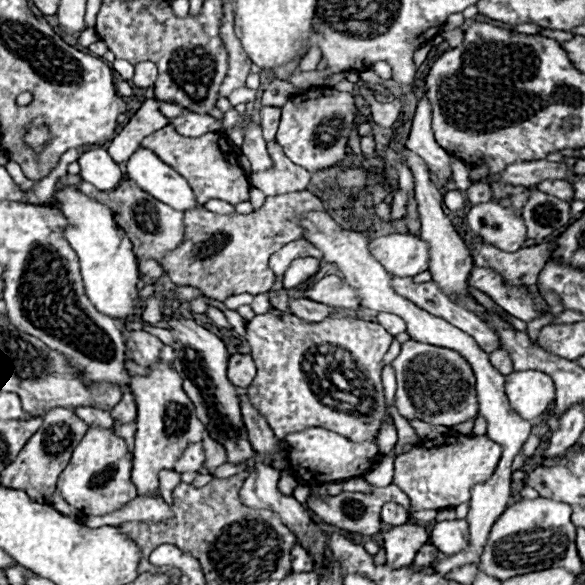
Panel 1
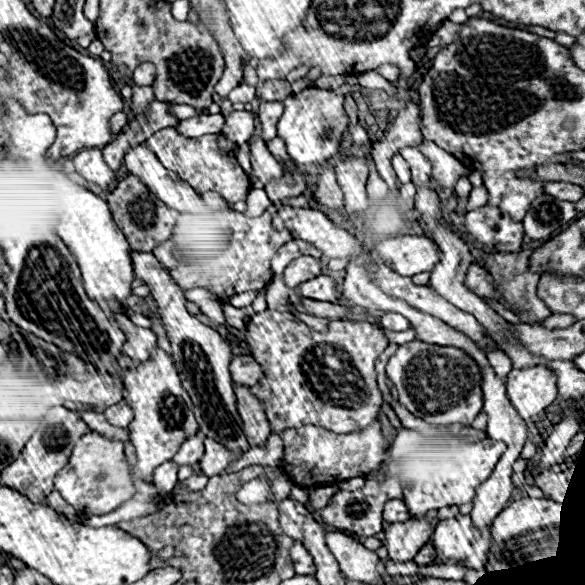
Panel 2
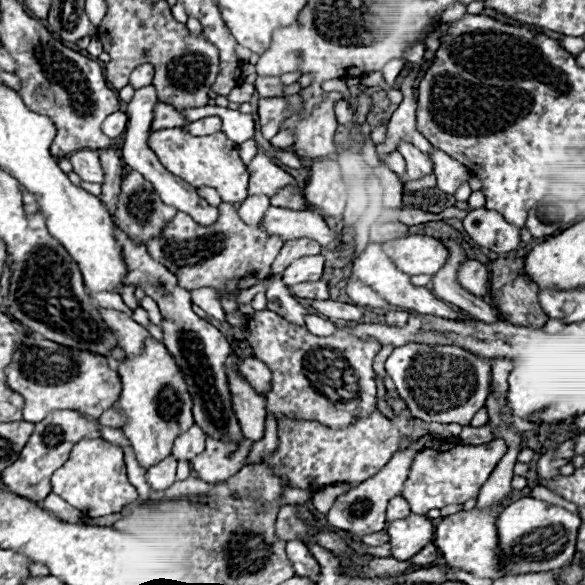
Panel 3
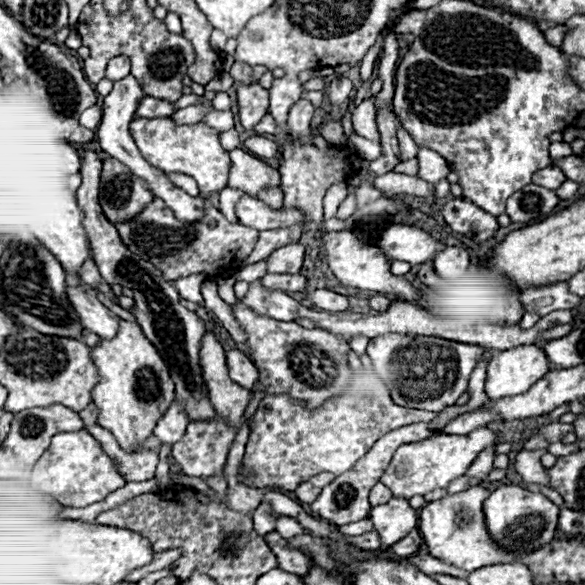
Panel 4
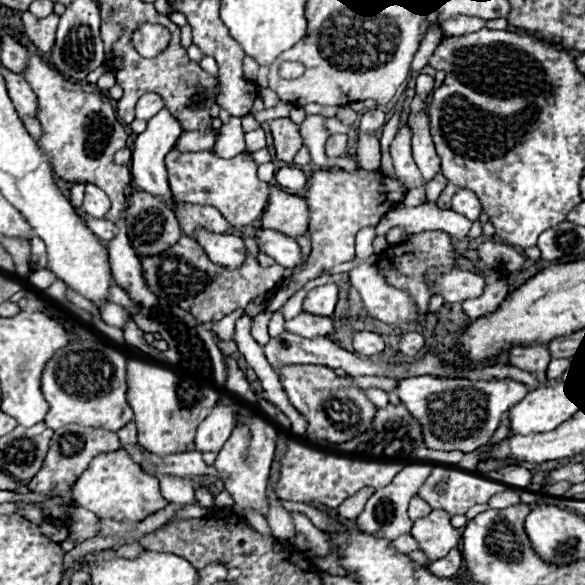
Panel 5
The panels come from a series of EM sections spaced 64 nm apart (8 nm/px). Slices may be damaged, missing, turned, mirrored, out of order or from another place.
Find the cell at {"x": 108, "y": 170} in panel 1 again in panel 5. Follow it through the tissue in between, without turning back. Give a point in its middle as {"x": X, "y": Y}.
{"x": 96, "y": 202}

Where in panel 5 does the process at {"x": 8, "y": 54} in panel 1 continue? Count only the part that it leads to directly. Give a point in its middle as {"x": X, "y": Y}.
{"x": 80, "y": 128}

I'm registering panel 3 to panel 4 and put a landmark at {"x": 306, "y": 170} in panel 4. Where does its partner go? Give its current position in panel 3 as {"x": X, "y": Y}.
{"x": 327, "y": 181}

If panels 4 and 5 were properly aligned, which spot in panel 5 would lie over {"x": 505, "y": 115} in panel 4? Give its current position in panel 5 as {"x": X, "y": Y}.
{"x": 538, "y": 151}

